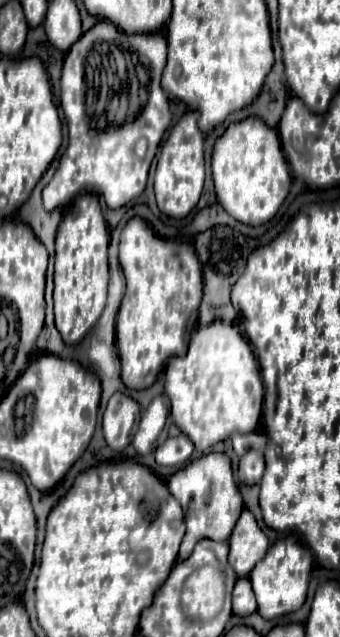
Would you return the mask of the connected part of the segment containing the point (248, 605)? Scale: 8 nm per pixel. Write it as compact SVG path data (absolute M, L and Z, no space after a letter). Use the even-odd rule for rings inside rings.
M240 578L232 594L232 612L236 616L250 616L256 612L256 598L248 578Z

